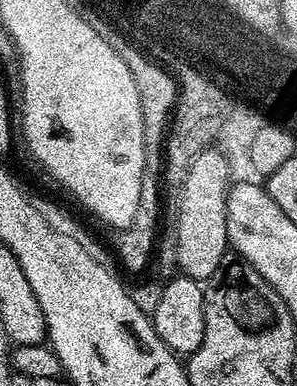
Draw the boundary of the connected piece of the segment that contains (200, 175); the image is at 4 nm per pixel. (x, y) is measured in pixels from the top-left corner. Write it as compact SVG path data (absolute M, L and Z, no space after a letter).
M206 154L196 162L188 187L184 193L183 217L178 219L178 270L185 278L205 280L216 274L216 269L224 262L224 253L229 253L228 241L228 192L230 189L228 161L221 161L218 154Z

